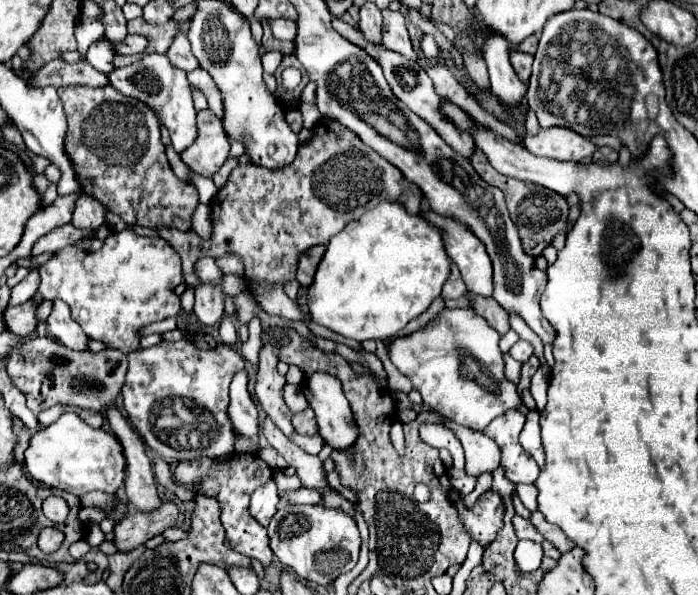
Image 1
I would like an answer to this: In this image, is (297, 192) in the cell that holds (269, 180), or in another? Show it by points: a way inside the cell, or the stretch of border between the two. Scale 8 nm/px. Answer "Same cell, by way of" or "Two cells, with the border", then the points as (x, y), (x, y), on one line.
Same cell, by way of (278, 177)

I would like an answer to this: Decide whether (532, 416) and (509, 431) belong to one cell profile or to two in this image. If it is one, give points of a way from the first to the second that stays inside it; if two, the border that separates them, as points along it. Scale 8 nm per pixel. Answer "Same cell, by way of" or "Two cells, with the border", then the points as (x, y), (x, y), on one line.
Two cells, with the border (526, 416), (526, 423), (520, 434), (520, 442), (523, 449), (535, 458), (539, 466)

